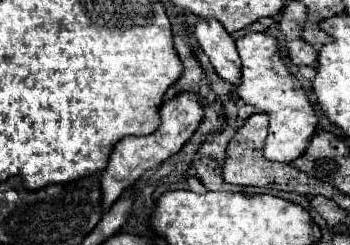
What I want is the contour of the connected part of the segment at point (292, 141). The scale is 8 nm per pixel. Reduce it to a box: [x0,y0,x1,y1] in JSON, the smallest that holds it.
[233,34,317,164]

